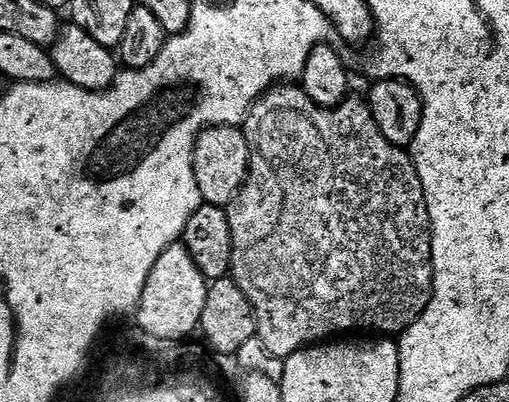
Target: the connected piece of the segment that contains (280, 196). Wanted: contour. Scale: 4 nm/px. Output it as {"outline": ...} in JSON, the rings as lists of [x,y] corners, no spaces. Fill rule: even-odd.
{"outline":[[[276,85],[265,95],[260,96],[252,104],[251,110],[248,111],[248,118],[244,120],[242,130],[246,137],[246,145],[250,149],[250,161],[248,162],[248,180],[244,183],[243,189],[236,196],[234,202],[228,204],[226,208],[228,220],[230,221],[230,237],[232,238],[232,270],[230,277],[238,285],[238,289],[242,289],[242,293],[246,293],[246,301],[250,301],[250,305],[254,309],[256,333],[265,350],[274,358],[285,360],[294,353],[301,351],[304,347],[311,347],[317,343],[331,340],[333,337],[347,336],[344,335],[347,331],[364,331],[360,333],[371,333],[376,337],[399,337],[403,335],[410,325],[414,325],[414,321],[418,321],[418,317],[422,317],[422,313],[432,296],[432,226],[430,225],[430,217],[422,193],[422,181],[418,181],[418,173],[412,163],[411,154],[405,148],[394,145],[390,141],[386,141],[386,137],[382,137],[382,129],[378,129],[367,102],[363,98],[349,97],[334,108],[319,107],[314,105],[314,101],[310,101],[310,97],[306,97],[303,87],[299,85]]]}

